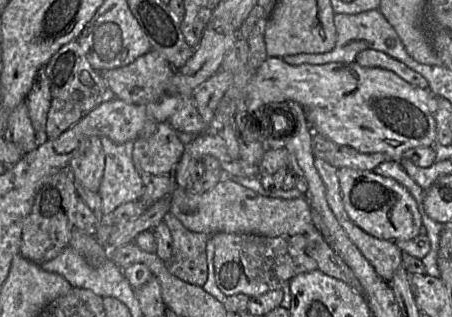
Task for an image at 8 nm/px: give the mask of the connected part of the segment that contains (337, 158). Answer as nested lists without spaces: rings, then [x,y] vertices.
[[[316,132],[312,137],[312,151],[316,158],[326,161],[337,169],[373,171],[381,163],[392,160],[386,153],[361,153],[349,146],[338,145]]]

